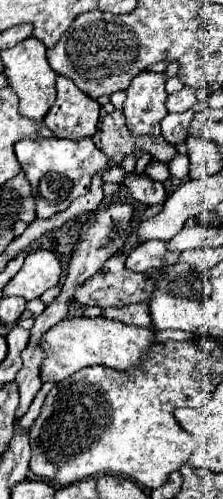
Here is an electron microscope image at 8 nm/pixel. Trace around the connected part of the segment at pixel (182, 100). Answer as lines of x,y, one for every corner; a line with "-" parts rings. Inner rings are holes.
182,87
180,93
174,93
174,95
168,95
166,99
166,109
170,113
182,113
186,109
192,109
192,105
198,103
196,95
194,95
194,89
192,87

